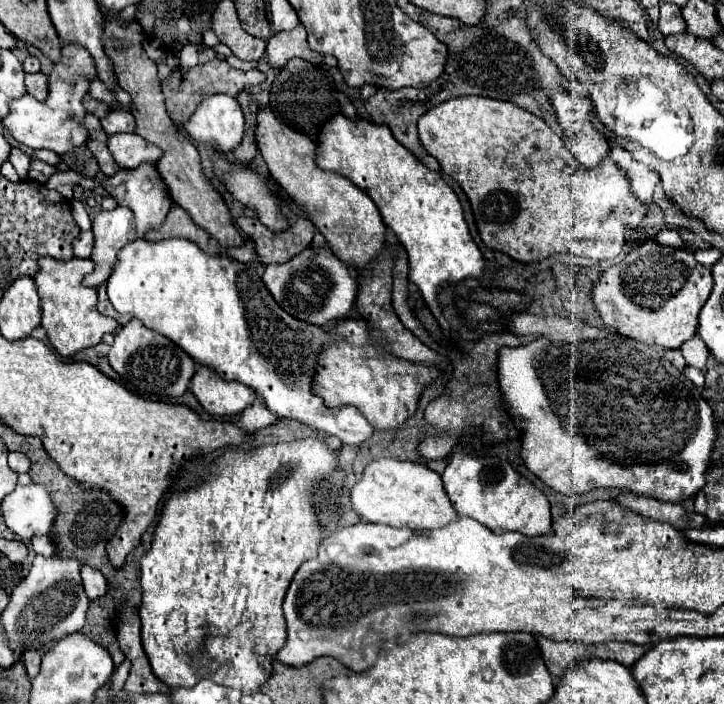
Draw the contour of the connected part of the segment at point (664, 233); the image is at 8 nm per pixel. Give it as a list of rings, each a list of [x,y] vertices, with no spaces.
[[[661,229],[661,231],[655,235],[655,239],[657,239],[657,243],[663,245],[663,247],[673,247],[673,249],[681,247],[681,239],[679,239],[679,235],[677,235],[675,229]]]

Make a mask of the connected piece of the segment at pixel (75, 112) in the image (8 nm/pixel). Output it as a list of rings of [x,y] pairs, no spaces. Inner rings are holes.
[[[65,45],[61,59],[53,65],[53,71],[49,75],[49,95],[45,97],[45,101],[37,101],[31,95],[13,99],[9,115],[3,117],[1,123],[17,139],[17,143],[31,149],[49,149],[63,155],[81,147],[87,141],[87,131],[83,127],[85,107],[81,105],[81,101],[89,91],[89,77],[97,77],[93,57],[89,57],[89,53],[85,53],[85,49],[81,49],[79,45]]]

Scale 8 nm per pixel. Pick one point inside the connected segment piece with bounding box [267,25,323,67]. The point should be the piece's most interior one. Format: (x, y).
(282, 46)

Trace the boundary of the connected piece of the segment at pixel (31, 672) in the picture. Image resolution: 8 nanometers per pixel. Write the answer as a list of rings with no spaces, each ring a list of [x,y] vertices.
[[[33,649],[25,651],[25,655],[23,655],[23,665],[25,665],[25,669],[27,669],[29,679],[37,677],[39,665],[41,665],[41,655],[39,655],[39,651],[33,651]]]

